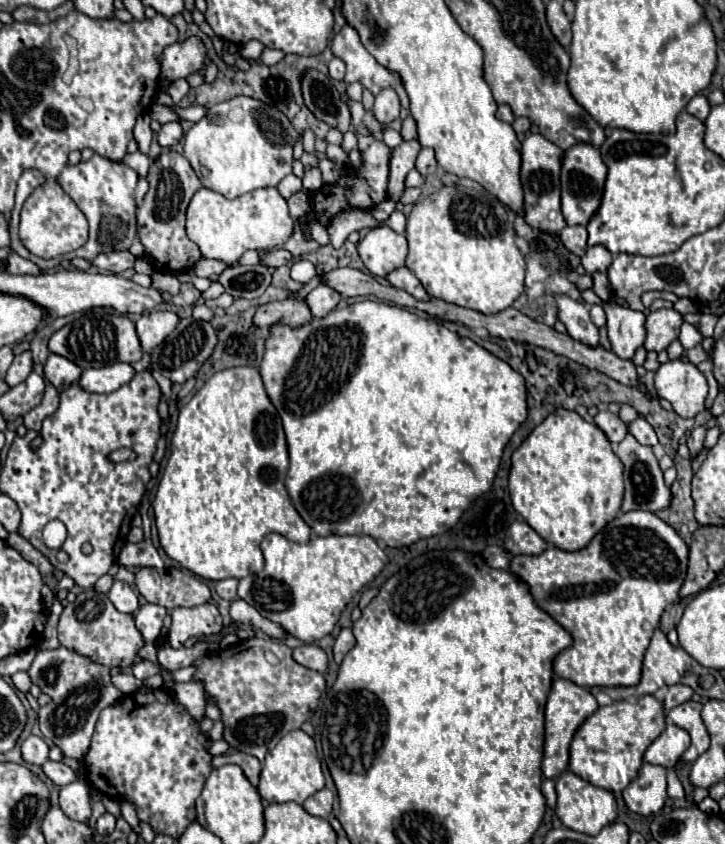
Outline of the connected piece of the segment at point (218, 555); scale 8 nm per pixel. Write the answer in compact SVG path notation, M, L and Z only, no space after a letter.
M239 366L211 376L179 412L171 440L171 456L153 500L159 544L165 554L199 578L225 580L245 578L263 570L264 557L259 544L265 534L277 532L291 542L309 542L311 528L293 508L283 484L287 468L289 454L285 432L263 388L259 370Z

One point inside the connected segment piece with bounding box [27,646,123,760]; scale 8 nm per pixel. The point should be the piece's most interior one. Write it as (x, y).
(80, 689)

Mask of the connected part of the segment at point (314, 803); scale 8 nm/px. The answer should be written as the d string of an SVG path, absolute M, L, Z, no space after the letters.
M323 788L319 790L317 794L309 796L305 802L303 802L303 808L313 814L313 816L319 816L319 818L327 818L331 814L331 806L333 806L333 794Z

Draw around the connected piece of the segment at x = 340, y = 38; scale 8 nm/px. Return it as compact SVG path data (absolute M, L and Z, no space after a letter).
M345 24L331 42L331 50L337 58L341 58L347 64L347 74L345 74L345 82L361 82L367 90L371 90L373 94L379 94L383 88L395 88L399 98L401 98L401 106L409 108L409 98L407 92L401 84L399 74L389 72L385 66L377 64L377 60L365 50L365 46L361 44L357 30L351 28L349 24Z

